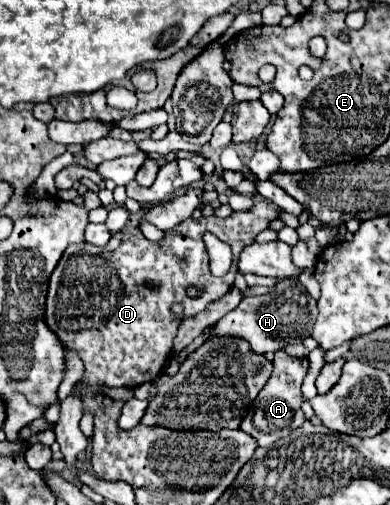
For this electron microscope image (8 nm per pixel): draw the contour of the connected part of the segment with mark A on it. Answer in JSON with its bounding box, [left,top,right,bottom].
[240,350,308,446]

